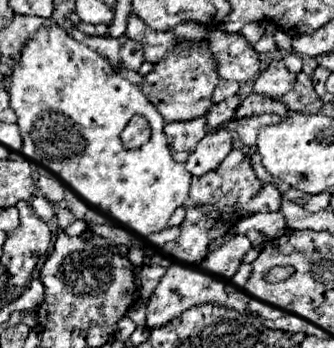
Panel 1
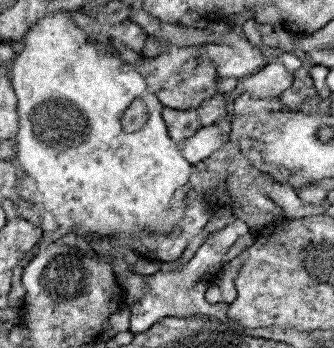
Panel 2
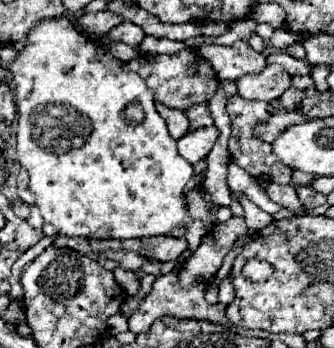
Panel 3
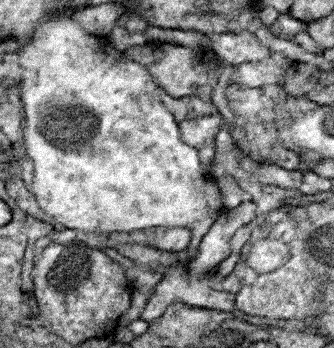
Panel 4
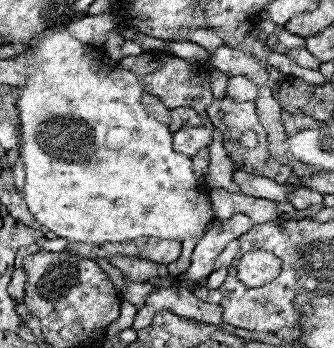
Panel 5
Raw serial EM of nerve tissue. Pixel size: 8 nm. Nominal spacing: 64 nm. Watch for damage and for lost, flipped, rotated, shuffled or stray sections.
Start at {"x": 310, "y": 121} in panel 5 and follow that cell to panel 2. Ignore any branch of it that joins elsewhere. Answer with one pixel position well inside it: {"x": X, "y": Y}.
{"x": 258, "y": 125}

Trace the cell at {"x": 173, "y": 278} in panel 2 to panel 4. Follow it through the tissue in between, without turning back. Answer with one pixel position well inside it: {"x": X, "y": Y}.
{"x": 190, "y": 285}

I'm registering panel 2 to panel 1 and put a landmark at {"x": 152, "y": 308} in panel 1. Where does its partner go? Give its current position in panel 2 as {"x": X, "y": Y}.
{"x": 135, "y": 312}

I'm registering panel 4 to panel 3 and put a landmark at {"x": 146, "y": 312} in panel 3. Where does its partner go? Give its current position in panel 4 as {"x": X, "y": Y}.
{"x": 157, "y": 302}

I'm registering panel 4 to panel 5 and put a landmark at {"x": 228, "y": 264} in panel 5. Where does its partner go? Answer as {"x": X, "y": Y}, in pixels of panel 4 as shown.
{"x": 237, "y": 251}

